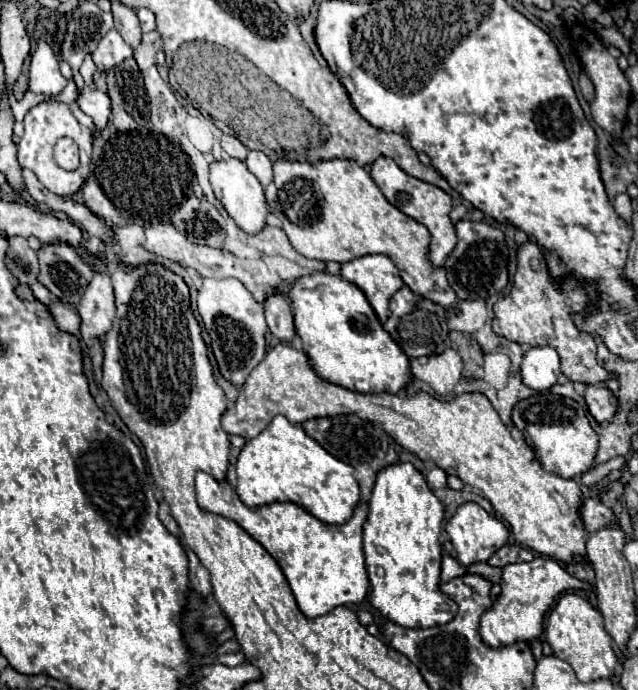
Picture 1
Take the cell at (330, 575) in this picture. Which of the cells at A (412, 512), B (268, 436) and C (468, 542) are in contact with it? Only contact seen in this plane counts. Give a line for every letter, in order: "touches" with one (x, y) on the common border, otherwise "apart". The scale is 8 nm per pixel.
A: touches (363, 551)
B: touches (300, 505)
C: apart

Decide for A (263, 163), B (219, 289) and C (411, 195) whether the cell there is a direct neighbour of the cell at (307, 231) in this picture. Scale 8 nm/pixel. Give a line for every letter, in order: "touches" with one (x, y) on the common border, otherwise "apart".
A: touches (273, 176)
B: apart
C: touches (410, 217)

